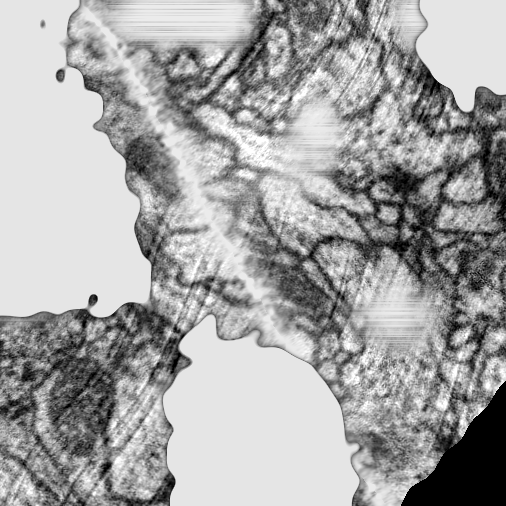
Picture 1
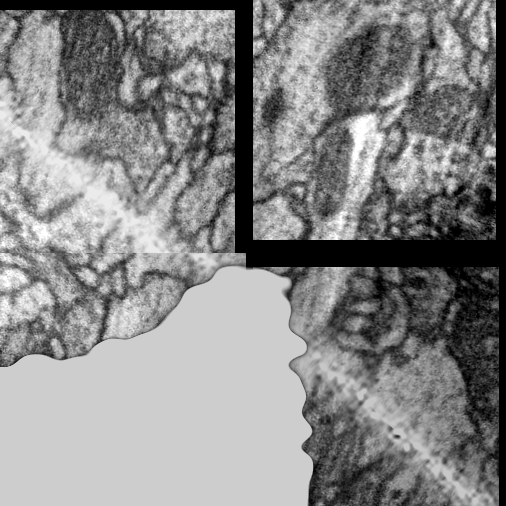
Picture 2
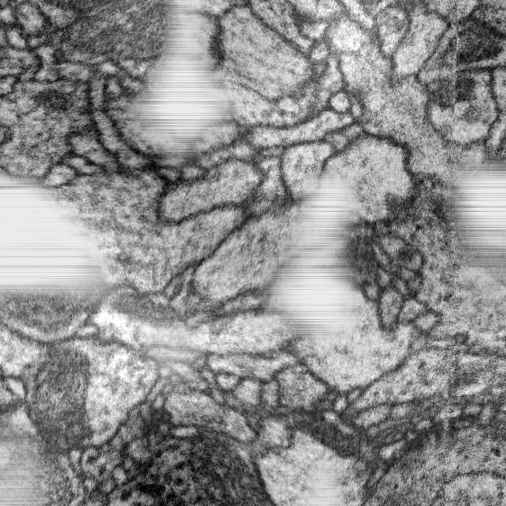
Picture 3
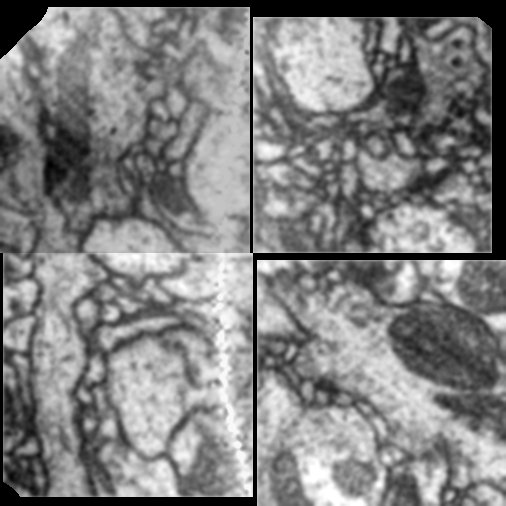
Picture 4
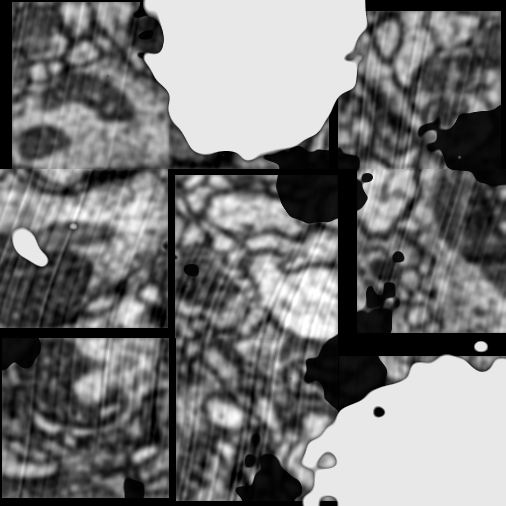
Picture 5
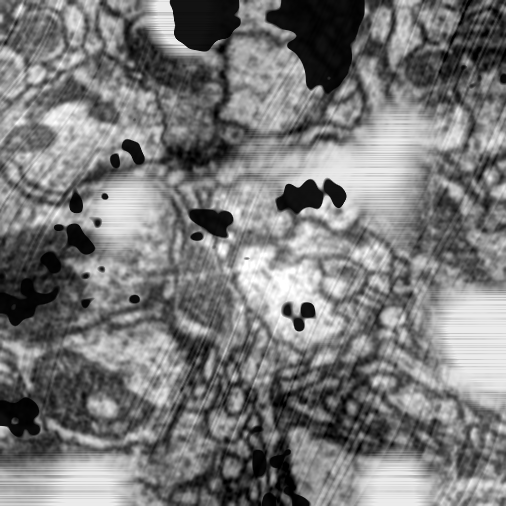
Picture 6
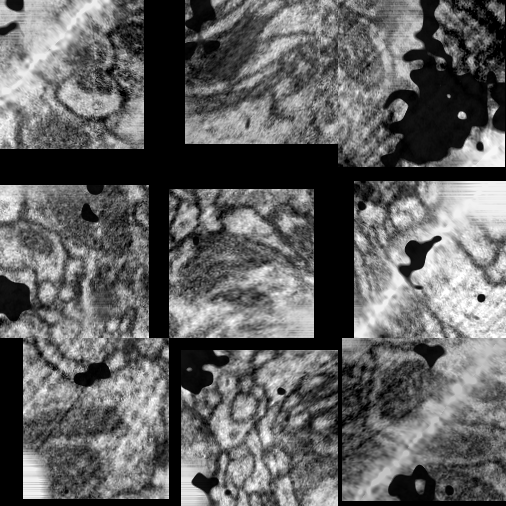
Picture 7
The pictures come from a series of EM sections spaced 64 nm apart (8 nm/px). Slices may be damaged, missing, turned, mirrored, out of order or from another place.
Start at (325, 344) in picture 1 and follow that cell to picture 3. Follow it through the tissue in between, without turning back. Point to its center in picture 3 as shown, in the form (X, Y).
(391, 303)

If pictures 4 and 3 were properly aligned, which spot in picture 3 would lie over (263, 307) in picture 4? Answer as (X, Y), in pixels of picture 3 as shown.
(230, 200)

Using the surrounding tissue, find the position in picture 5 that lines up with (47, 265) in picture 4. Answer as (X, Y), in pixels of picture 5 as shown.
(407, 116)

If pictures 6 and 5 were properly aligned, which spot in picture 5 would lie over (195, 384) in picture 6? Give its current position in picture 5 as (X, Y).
(182, 360)

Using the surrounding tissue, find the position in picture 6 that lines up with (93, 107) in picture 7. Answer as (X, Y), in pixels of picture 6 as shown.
(433, 137)

